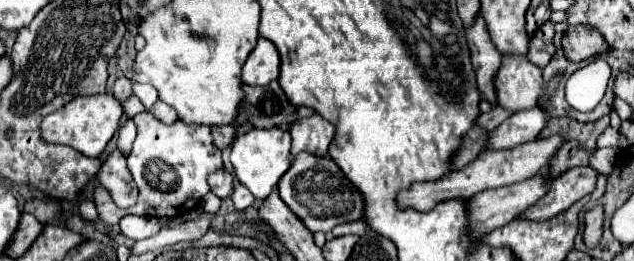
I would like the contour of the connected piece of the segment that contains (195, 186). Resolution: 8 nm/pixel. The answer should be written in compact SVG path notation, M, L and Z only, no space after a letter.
M139 113L135 117L137 139L127 157L127 169L139 187L139 203L131 209L119 209L110 193L102 185L94 188L93 199L99 217L107 225L117 225L125 215L147 215L147 217L179 217L195 209L201 199L209 193L207 175L223 167L221 151L213 145L209 125L187 125L175 121L165 125L151 113Z

